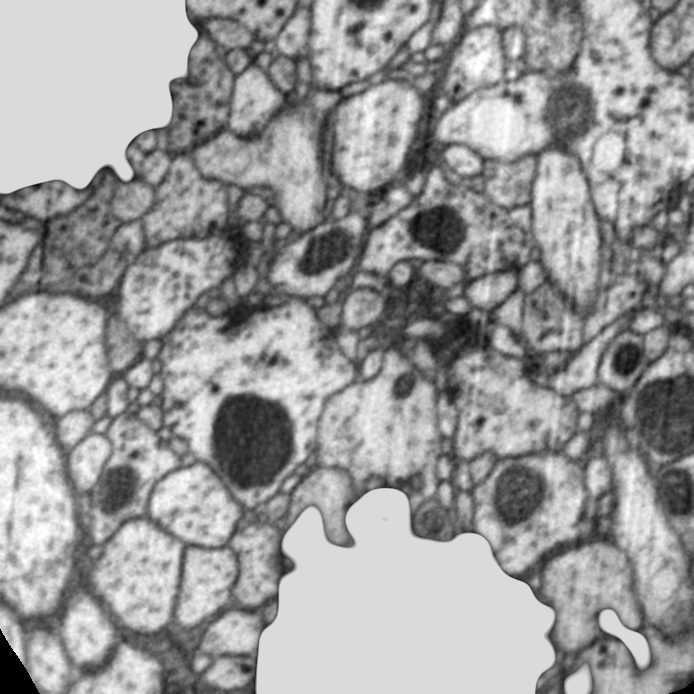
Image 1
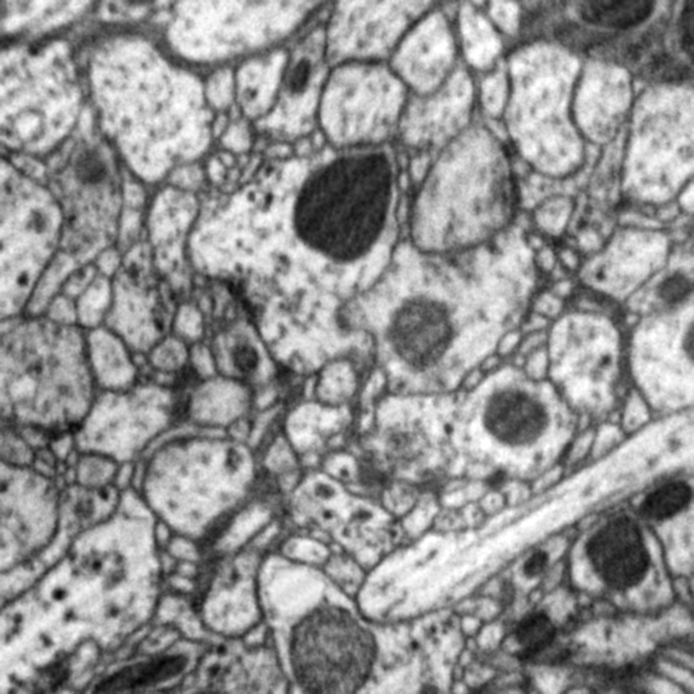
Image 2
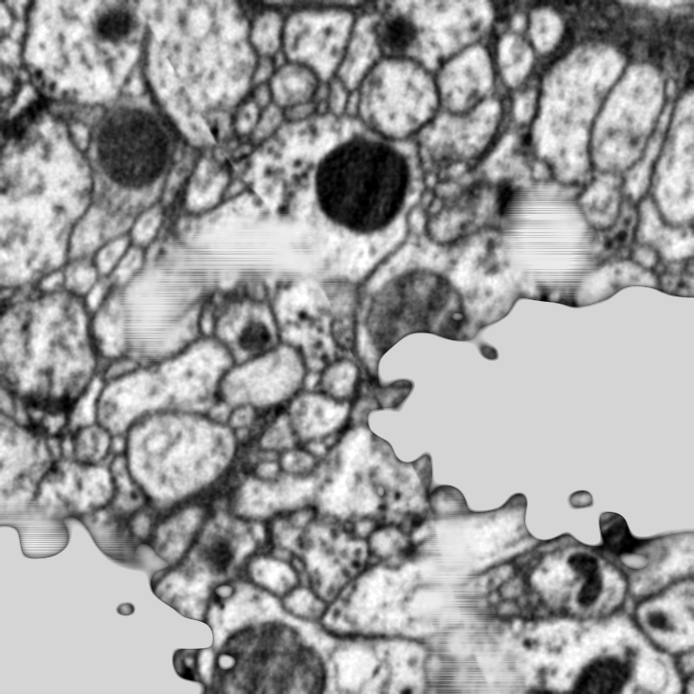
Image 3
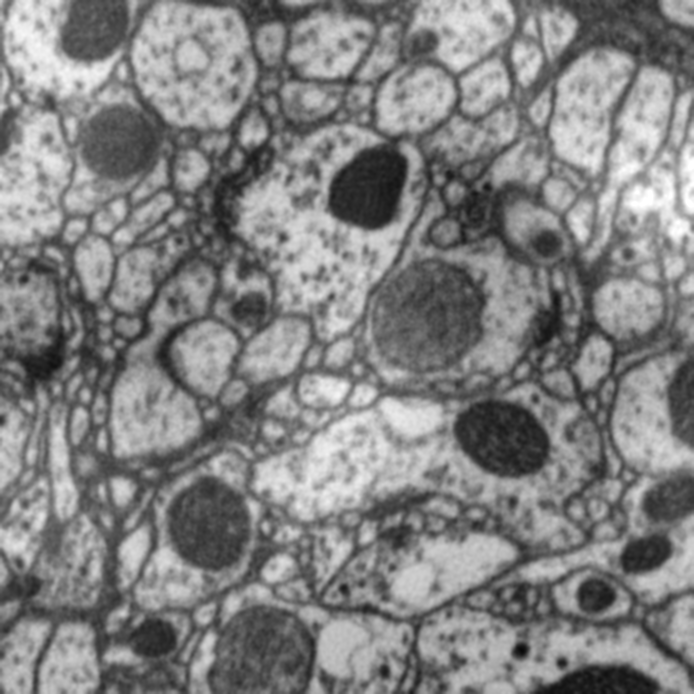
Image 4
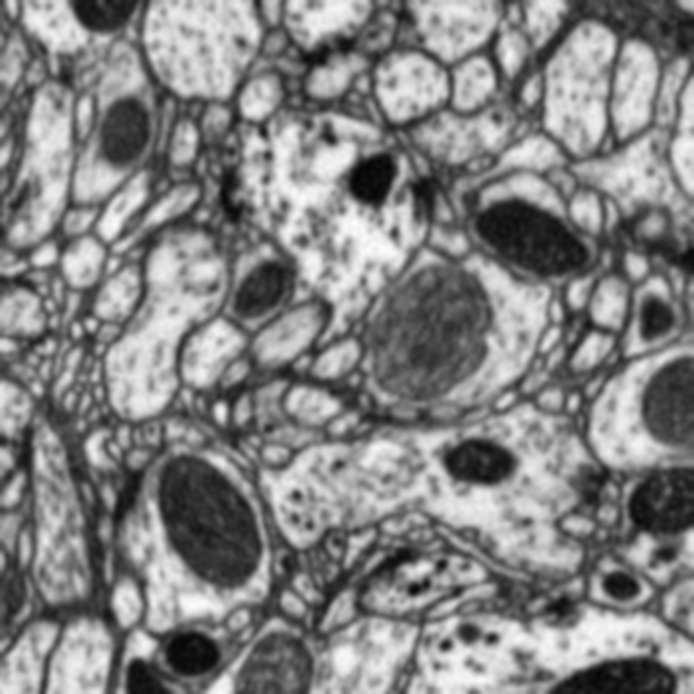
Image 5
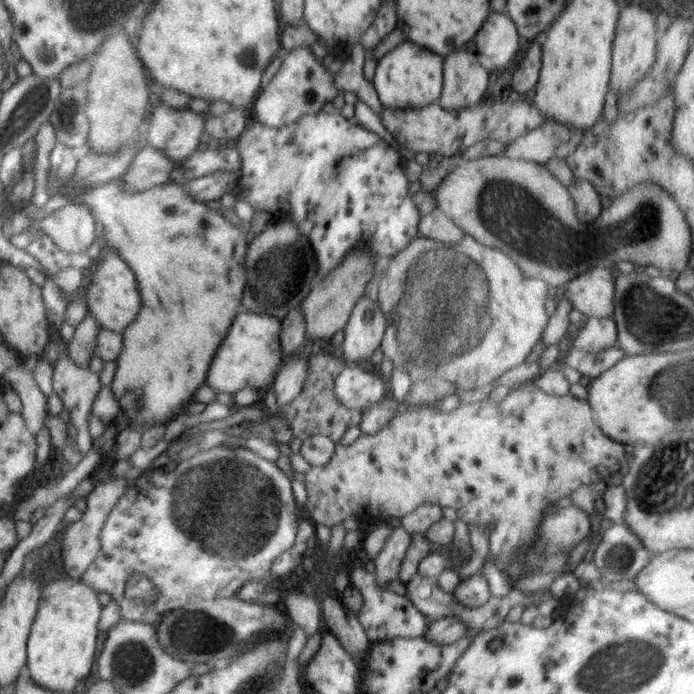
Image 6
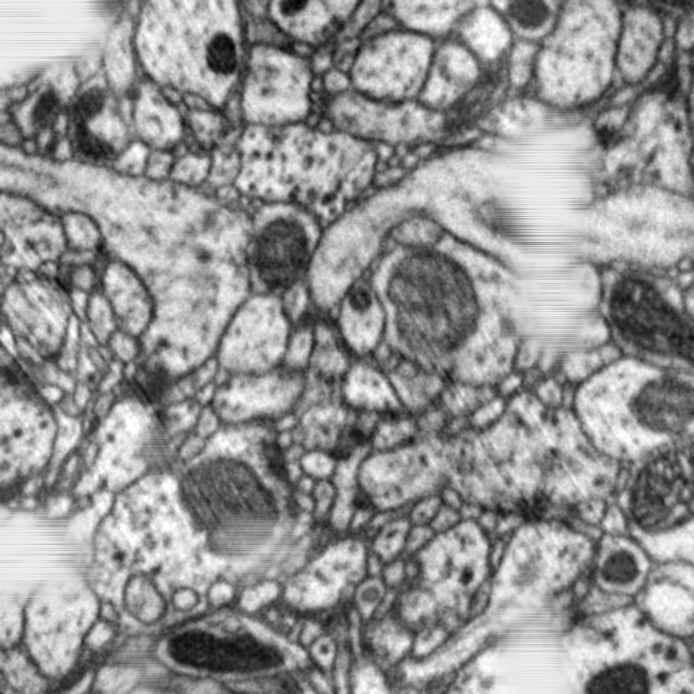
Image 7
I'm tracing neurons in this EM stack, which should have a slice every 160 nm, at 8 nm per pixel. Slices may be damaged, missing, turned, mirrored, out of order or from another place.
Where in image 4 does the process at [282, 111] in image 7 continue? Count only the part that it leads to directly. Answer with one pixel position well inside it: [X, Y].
[253, 131]

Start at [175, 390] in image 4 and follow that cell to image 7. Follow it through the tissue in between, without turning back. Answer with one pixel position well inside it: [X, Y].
[190, 245]

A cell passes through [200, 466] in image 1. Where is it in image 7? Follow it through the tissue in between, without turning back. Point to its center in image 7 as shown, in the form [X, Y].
[392, 67]

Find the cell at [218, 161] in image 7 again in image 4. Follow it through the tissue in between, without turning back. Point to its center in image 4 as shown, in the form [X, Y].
[142, 218]

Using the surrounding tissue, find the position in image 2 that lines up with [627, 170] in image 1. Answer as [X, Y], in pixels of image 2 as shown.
[400, 666]

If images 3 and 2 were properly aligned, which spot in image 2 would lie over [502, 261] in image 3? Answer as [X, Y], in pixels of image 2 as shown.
[493, 247]

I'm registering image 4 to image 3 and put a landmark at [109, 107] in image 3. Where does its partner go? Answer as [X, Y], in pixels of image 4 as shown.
[92, 109]

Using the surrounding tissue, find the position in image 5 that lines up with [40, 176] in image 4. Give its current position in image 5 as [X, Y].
[42, 184]

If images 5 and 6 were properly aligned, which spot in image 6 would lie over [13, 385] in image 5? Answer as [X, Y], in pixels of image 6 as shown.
[11, 422]

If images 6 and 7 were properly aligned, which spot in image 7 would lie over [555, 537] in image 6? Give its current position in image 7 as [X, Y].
[557, 549]

